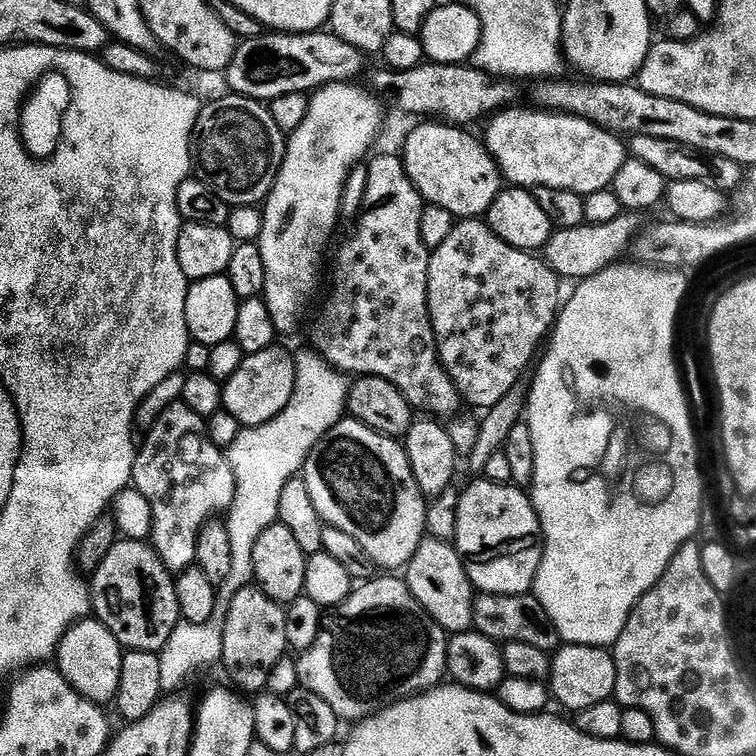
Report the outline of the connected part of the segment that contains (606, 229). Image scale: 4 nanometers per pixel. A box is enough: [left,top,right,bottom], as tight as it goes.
[546,214,637,281]

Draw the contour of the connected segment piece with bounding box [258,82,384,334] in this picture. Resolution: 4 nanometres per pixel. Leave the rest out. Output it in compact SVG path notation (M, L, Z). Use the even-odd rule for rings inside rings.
M345 82L343 84L326 84L319 89L308 101L308 113L306 118L302 118L302 126L294 130L288 137L288 149L284 152L284 160L279 161L276 181L272 184L272 191L269 192L267 200L262 204L262 230L258 241L262 250L262 263L266 265L266 286L262 299L268 304L270 318L274 318L274 326L277 333L296 332L300 328L300 323L304 320L304 315L308 312L308 303L312 300L312 295L316 292L316 279L320 276L320 263L324 260L324 247L328 244L328 239L332 236L332 231L336 228L336 223L341 223L340 204L343 202L344 187L347 184L347 178L356 165L359 165L364 159L363 156L371 150L376 144L376 139L380 136L380 131L384 128L384 108L380 105L381 97L379 95L367 92L364 88L359 88L359 83Z

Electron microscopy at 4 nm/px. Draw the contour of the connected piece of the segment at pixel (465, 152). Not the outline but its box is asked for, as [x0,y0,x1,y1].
[402,122,502,218]

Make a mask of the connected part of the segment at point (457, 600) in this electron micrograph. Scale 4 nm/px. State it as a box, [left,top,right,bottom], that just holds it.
[406,538,474,634]

